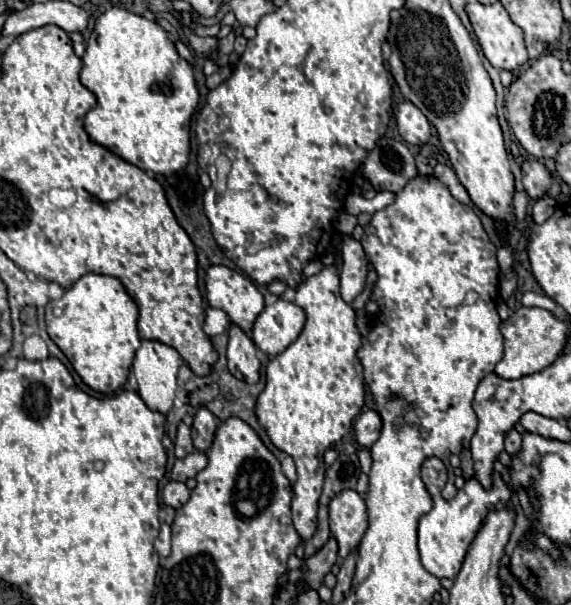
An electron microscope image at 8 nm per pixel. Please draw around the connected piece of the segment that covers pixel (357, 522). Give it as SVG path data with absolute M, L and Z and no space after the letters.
M342 491L330 501L330 531L338 541L338 555L346 559L358 549L368 529L364 499L356 491Z

